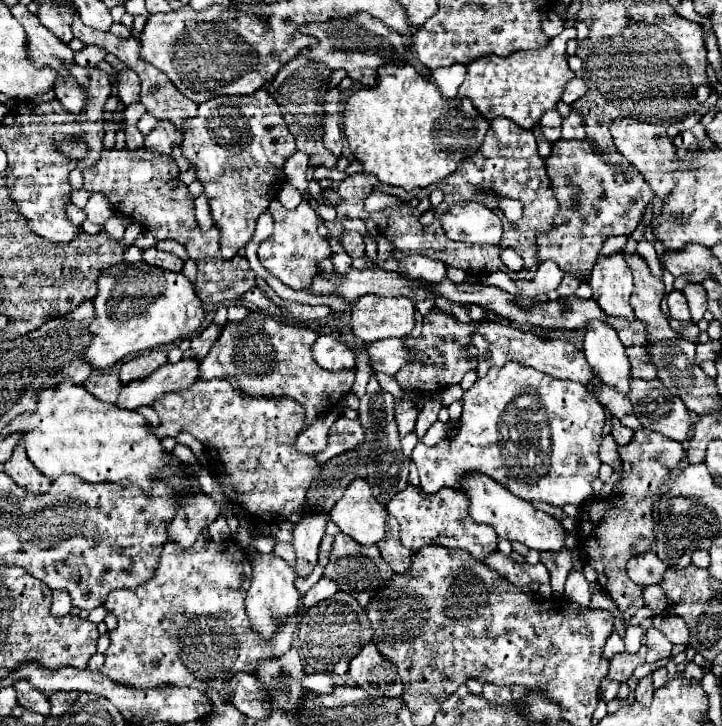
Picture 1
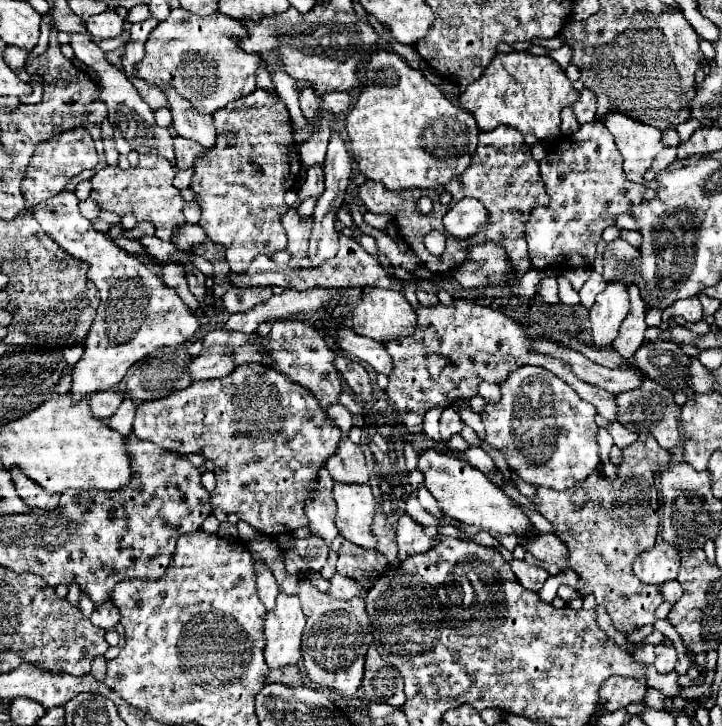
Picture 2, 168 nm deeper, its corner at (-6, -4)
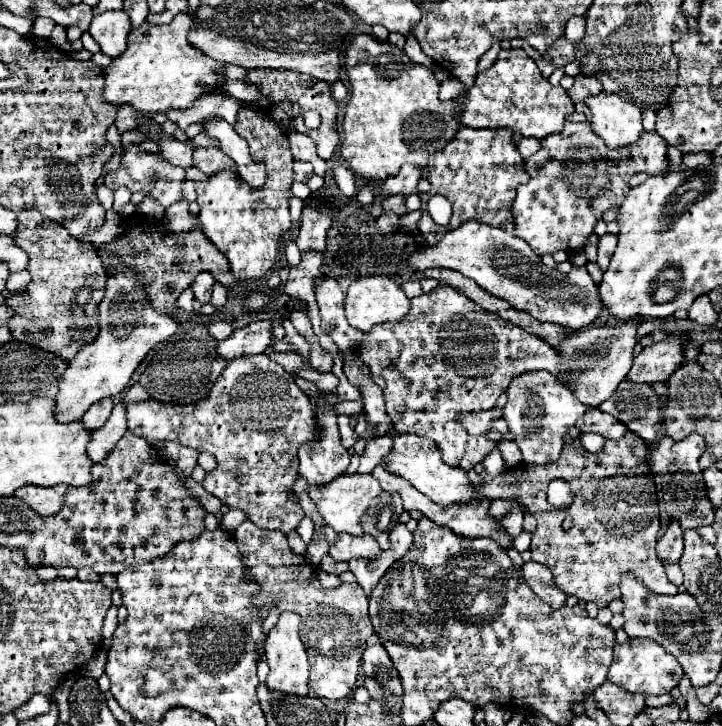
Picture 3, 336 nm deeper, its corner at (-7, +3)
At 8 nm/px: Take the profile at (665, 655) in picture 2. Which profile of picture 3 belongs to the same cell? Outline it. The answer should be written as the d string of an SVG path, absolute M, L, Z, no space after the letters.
M632 640L628 644L616 644L614 648L614 662L608 672L608 680L624 686L624 690L640 692L644 696L662 696L670 694L670 690L678 684L682 676L682 668L672 654L668 654L660 644L652 640Z

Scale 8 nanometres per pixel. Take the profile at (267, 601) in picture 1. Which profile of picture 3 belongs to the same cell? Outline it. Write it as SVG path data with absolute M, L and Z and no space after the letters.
M282 612L276 626L270 630L268 640L266 640L266 660L270 666L270 674L266 678L268 688L284 694L298 694L304 696L308 694L308 654L302 646L300 640L300 616L296 612Z

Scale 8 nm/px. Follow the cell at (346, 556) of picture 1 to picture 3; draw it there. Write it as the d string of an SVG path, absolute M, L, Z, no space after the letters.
M338 534L338 540L330 546L330 556L336 562L348 562L352 558L376 558L380 554L378 542L370 536L348 536L348 534Z

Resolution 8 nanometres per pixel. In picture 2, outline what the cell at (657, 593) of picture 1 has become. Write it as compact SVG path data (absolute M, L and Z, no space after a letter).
M667 581L667 583L661 585L661 591L663 591L665 601L669 601L669 603L677 603L679 597L681 597L681 593L683 593L683 587L681 587L677 581Z

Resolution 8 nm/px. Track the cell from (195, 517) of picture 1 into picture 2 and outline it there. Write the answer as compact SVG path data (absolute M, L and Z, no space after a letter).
M243 363L231 375L227 375L223 379L195 381L191 387L187 387L183 391L175 391L173 395L169 395L165 399L141 403L137 407L137 415L135 415L135 421L133 421L133 433L139 439L153 441L163 449L177 451L177 453L183 453L183 455L197 453L197 455L201 455L205 459L211 459L215 464L213 472L216 477L216 487L211 493L211 507L213 509L219 507L219 509L225 509L227 513L235 513L241 521L247 521L261 535L283 535L283 533L289 535L299 527L307 527L307 515L305 515L303 507L305 507L305 499L309 499L309 495L311 495L311 483L315 481L319 469L325 467L325 461L337 451L337 443L341 441L341 431L339 431L337 423L327 417L327 413L319 407L317 399L313 399L313 395L305 387L301 387L297 383L291 383L289 379L285 379L285 375L277 373L275 369L271 369L271 367L263 365L263 363Z

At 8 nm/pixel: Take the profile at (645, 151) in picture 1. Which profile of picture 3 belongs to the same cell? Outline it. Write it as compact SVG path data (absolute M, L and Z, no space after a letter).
M598 94L586 98L586 106L592 110L592 126L606 142L610 150L628 148L630 144L638 142L644 134L642 128L642 112L620 100L616 94Z

